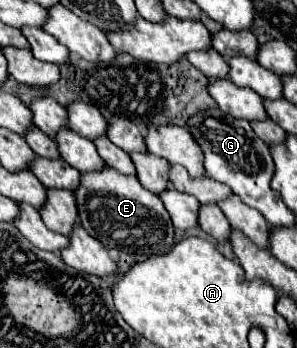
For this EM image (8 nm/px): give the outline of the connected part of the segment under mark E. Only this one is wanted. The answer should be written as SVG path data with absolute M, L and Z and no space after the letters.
M110 166L86 172L80 176L80 186L74 190L74 198L78 204L80 224L88 234L100 240L114 258L120 250L138 258L154 256L170 250L170 244L174 244L174 226L162 206L162 200L142 188L136 176L120 174Z

